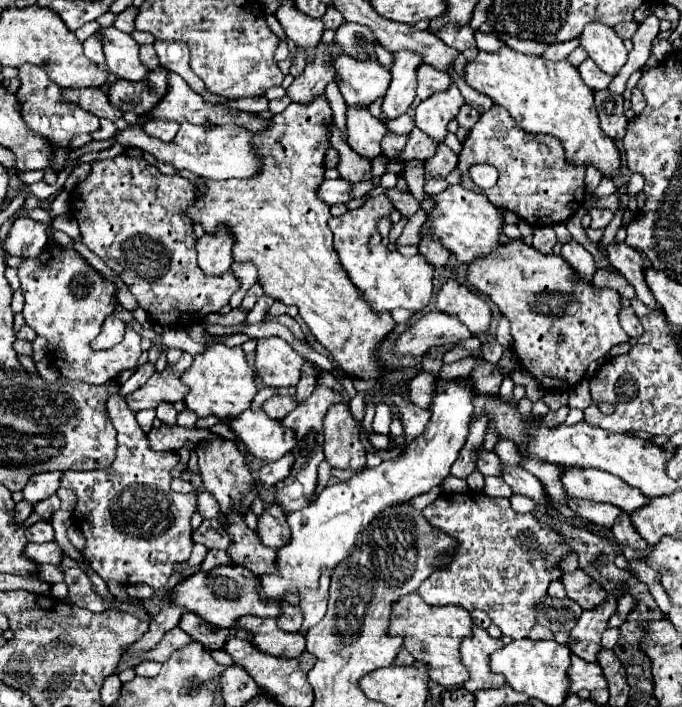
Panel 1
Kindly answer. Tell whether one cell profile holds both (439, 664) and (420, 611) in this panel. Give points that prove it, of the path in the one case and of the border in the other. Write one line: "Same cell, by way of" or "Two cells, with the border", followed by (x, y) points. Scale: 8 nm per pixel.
Same cell, by way of (430, 639)

